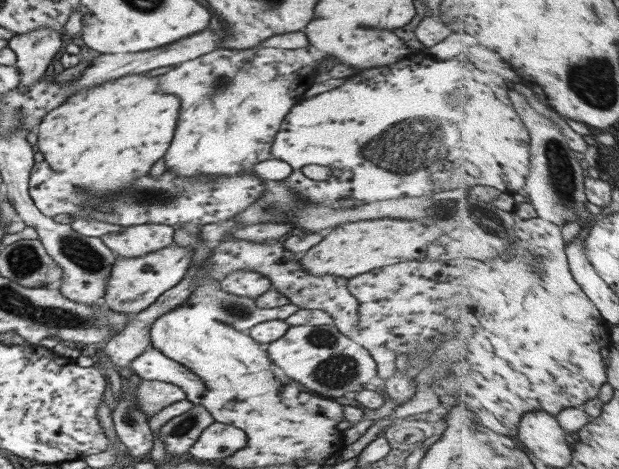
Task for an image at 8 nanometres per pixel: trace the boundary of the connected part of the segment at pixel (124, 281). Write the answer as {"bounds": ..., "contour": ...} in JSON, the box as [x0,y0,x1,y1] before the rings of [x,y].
{"bounds":[103,244,193,316],"contour":[[[172,244],[138,258],[117,256],[110,269],[110,276],[107,278],[103,296],[105,306],[129,316],[141,313],[142,310],[146,310],[146,307],[153,305],[161,294],[180,282],[185,271],[191,266],[193,254],[192,247],[184,248]]]}

